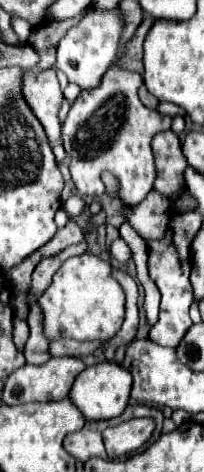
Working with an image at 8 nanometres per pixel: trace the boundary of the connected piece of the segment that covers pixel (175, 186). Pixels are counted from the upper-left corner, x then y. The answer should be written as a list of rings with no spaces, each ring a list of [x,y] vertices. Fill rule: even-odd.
[[[172,130],[160,132],[152,140],[158,178],[154,182],[154,190],[170,196],[176,190],[184,188],[184,170],[188,166],[186,158],[182,156],[182,144]]]

